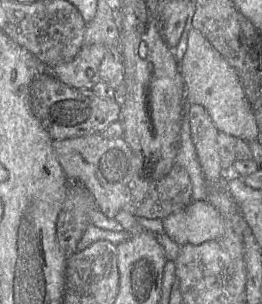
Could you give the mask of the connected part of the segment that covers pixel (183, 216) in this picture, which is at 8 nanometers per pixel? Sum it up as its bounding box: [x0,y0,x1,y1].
[162,201,224,245]

